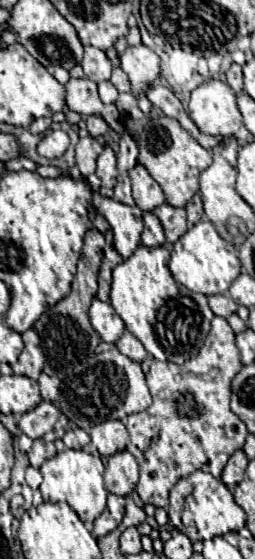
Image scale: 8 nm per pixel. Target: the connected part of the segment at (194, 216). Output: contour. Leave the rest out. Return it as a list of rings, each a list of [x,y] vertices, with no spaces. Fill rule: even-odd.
[[[196,193],[196,195],[190,199],[190,203],[186,205],[186,211],[188,211],[188,223],[190,223],[190,225],[194,225],[194,223],[198,223],[198,221],[202,219],[204,209],[202,209],[202,197],[200,197],[200,193]]]

